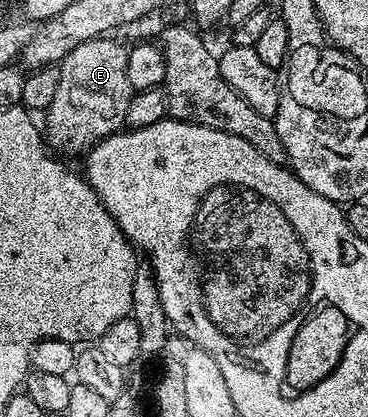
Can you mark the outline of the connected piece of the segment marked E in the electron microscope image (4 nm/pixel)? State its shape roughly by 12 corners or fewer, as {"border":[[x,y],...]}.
{"border":[[127,45],[76,46],[44,112],[51,149],[82,154],[123,131]]}

